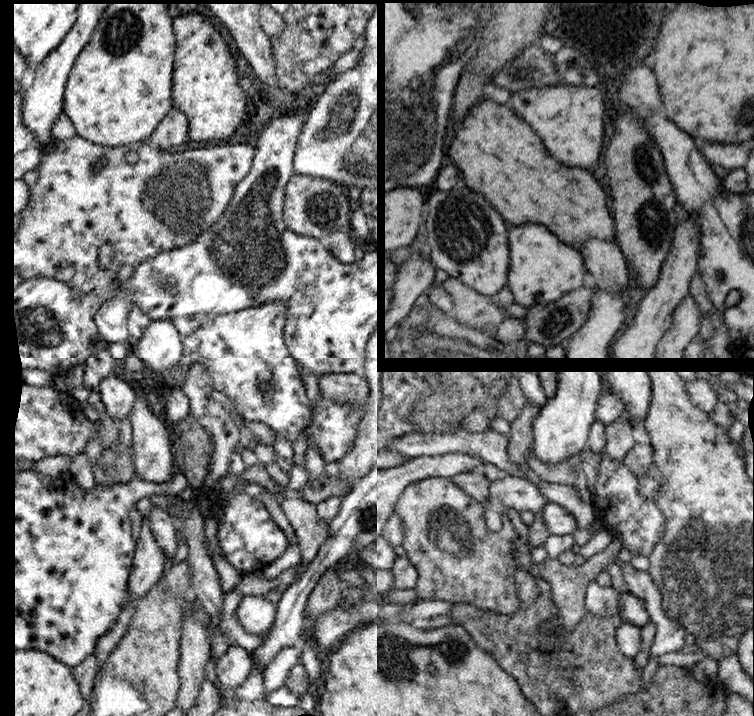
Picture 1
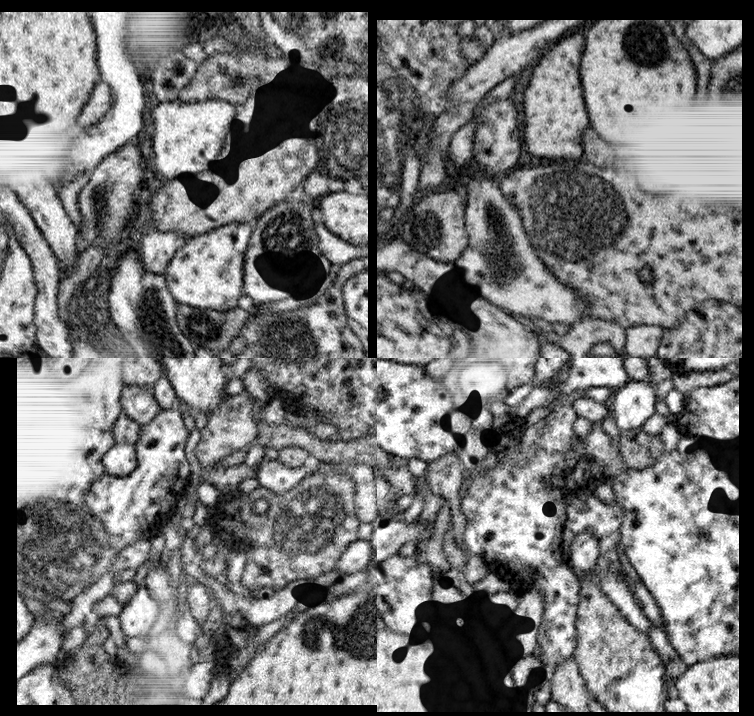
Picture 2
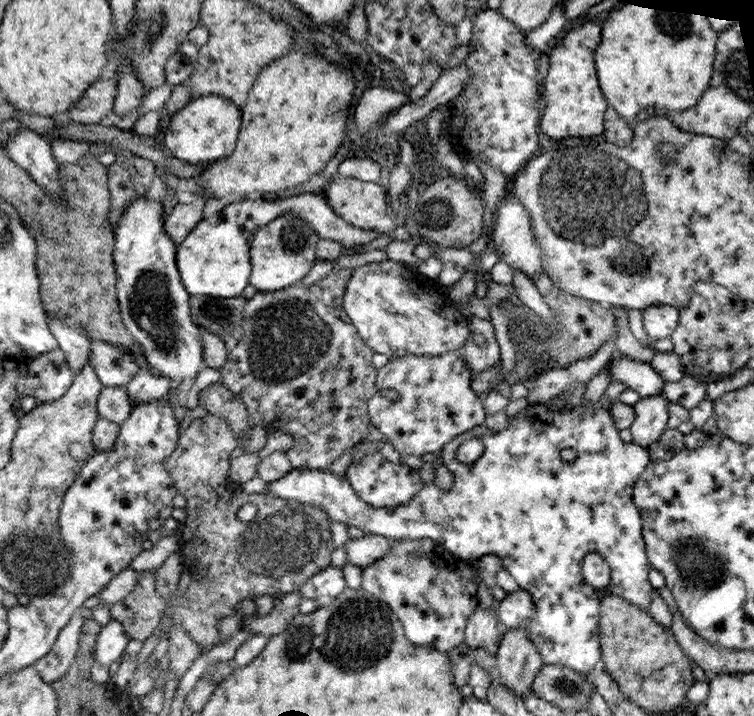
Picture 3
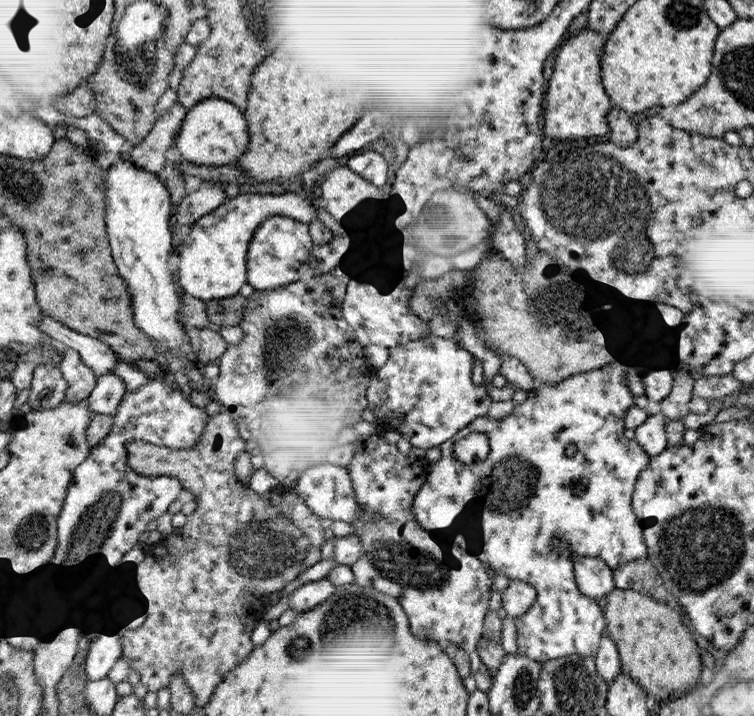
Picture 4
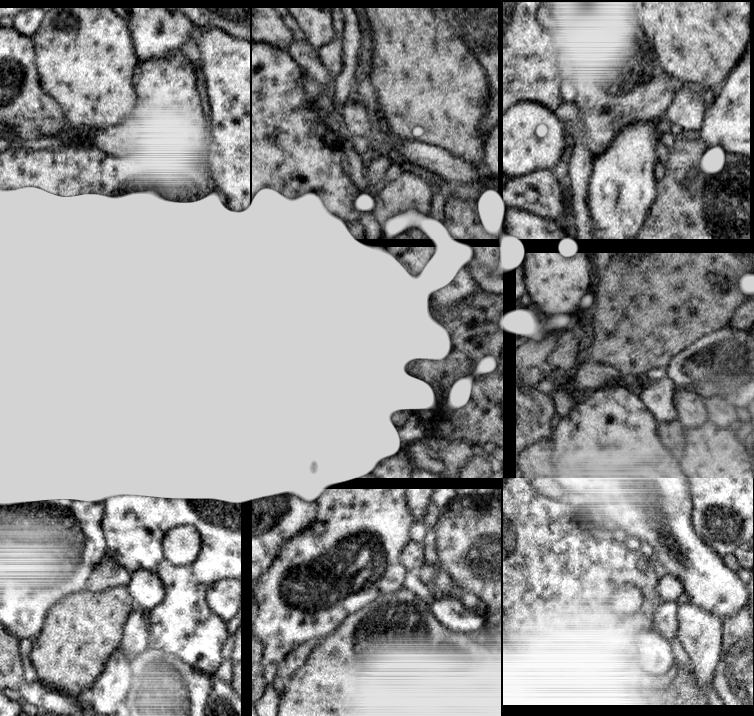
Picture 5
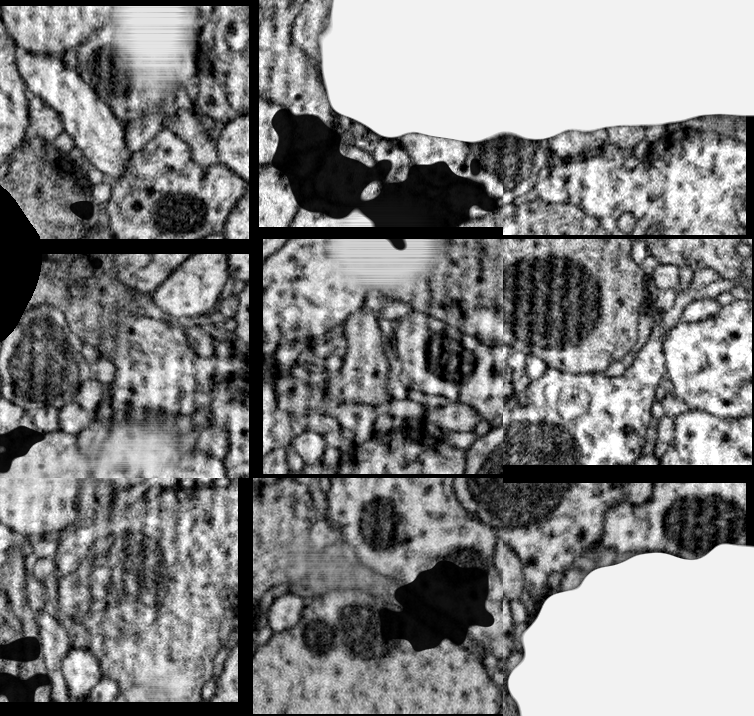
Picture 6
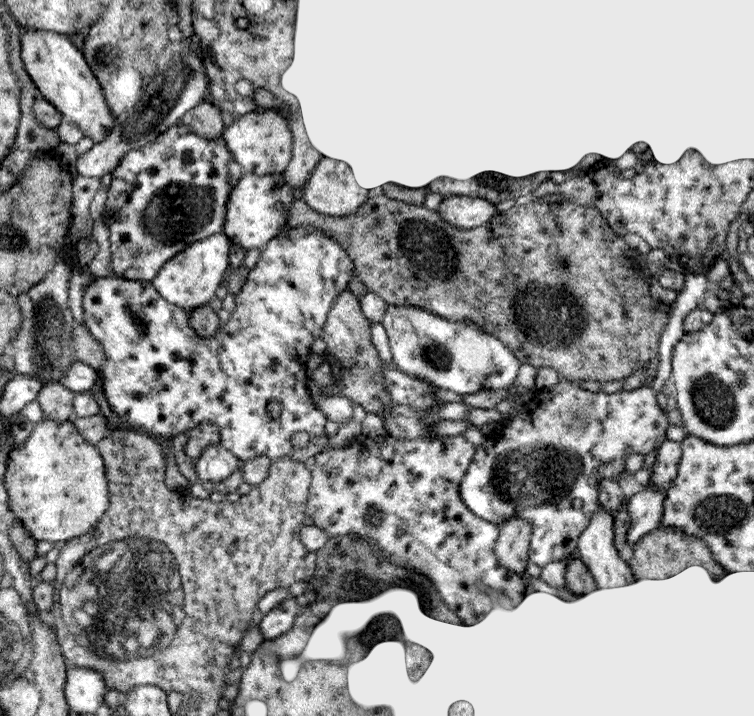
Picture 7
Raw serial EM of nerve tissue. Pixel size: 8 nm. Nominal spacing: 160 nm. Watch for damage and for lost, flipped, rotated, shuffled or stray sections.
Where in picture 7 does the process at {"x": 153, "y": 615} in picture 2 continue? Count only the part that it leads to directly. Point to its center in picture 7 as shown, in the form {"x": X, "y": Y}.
{"x": 85, "y": 689}

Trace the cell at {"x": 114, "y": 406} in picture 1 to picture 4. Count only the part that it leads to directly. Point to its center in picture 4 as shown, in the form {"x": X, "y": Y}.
{"x": 651, "y": 435}

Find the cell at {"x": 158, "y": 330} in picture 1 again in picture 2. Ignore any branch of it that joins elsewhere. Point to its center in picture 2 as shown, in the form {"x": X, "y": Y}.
{"x": 597, "y": 361}

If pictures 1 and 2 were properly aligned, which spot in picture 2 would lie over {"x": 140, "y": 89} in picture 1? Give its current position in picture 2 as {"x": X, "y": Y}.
{"x": 613, "y": 105}

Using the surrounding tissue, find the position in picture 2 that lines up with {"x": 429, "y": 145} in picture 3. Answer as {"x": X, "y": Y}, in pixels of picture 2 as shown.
{"x": 416, "y": 165}

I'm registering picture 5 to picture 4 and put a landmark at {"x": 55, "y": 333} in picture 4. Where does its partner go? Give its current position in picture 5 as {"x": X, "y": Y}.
{"x": 711, "y": 347}

